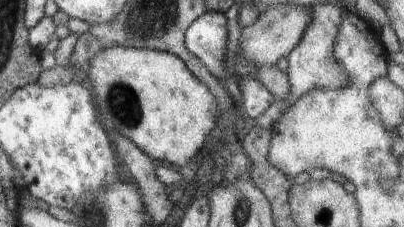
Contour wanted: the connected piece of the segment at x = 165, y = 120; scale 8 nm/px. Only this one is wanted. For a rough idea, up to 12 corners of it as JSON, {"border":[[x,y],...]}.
{"border":[[170,52],[91,55],[101,125],[187,165],[216,102]]}

